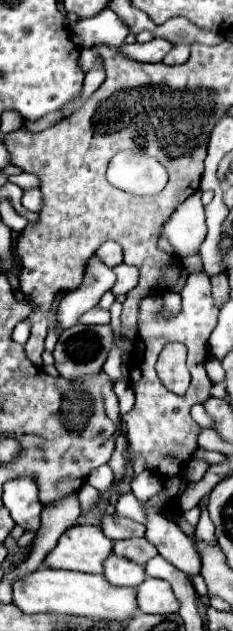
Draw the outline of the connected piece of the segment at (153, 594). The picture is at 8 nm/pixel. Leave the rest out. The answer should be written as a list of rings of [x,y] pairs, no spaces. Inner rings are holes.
[[[147,577],[139,587],[137,587],[137,603],[139,611],[143,613],[177,613],[179,611],[179,601],[173,595],[173,589],[167,581]]]

